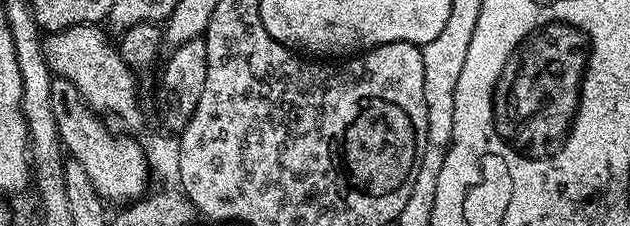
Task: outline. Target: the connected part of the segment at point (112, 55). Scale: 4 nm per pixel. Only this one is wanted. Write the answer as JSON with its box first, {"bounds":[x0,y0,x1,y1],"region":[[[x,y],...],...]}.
{"bounds":[42,24,141,131],"region":[[[100,24],[76,25],[58,33],[50,33],[42,40],[43,55],[50,70],[56,76],[66,77],[83,95],[93,112],[98,115],[110,113],[121,117],[123,124],[133,131],[141,121],[141,109],[137,106],[137,81],[134,70],[121,58],[118,46],[105,38]]]}

